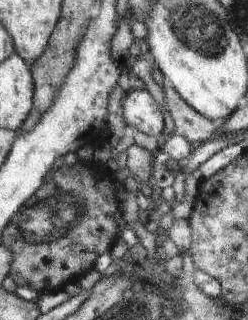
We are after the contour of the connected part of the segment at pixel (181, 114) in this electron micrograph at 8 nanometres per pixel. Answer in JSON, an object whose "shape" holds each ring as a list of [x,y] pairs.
{"shape":[[[163,87],[162,89],[165,94],[165,109],[173,118],[175,133],[186,137],[195,147],[203,144],[213,135],[218,126],[217,122],[211,121],[195,109],[191,109],[173,87]]]}

